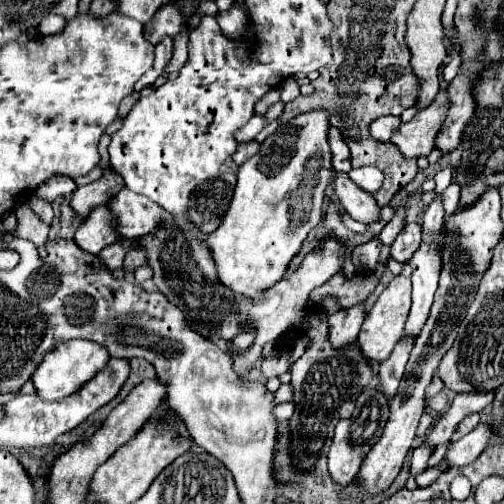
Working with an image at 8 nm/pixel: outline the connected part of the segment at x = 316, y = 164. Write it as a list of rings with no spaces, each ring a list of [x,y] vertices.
[[[322,110],[300,114],[288,124],[278,126],[278,130],[260,144],[260,152],[240,166],[230,208],[222,224],[206,236],[206,246],[210,248],[212,260],[216,262],[218,280],[250,302],[260,302],[264,292],[280,282],[292,258],[300,252],[308,232],[322,222],[324,190],[334,176],[326,132],[328,114]]]

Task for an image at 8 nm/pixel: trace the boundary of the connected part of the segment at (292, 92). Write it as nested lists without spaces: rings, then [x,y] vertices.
[[[290,78],[290,80],[286,80],[282,86],[280,86],[280,102],[290,102],[290,100],[294,100],[294,98],[298,98],[300,96],[300,86],[296,84],[296,80],[294,78]]]

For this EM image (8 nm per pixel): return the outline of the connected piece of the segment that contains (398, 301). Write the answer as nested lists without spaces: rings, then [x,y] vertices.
[[[394,276],[394,280],[384,288],[384,292],[378,296],[376,304],[368,312],[368,318],[364,318],[364,324],[358,334],[358,344],[362,348],[362,354],[370,362],[382,362],[386,356],[390,356],[392,348],[398,344],[402,336],[402,328],[406,322],[406,316],[410,312],[410,292],[412,292],[412,282],[406,276]]]

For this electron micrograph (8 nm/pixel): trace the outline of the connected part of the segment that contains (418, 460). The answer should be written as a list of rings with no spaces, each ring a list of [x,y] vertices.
[[[418,446],[414,452],[412,452],[412,458],[410,458],[410,476],[418,476],[424,468],[426,468],[426,462],[430,458],[430,448],[422,448]]]

